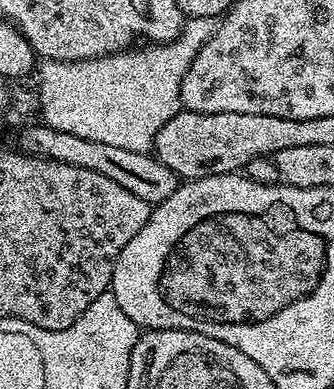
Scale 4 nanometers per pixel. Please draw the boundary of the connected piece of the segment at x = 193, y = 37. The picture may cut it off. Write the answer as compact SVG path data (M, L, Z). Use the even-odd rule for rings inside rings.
M191 16L183 23L181 34L167 44L150 42L145 46L131 46L124 52L113 52L91 60L46 60L43 68L41 65L36 72L41 119L49 128L64 134L77 134L79 138L105 142L108 146L120 146L123 150L150 152L164 122L171 120L182 108L180 86L184 82L184 74L188 74L192 58L196 58L200 46L204 46L204 42L208 42L208 38L212 38L217 29L218 20L215 17Z

